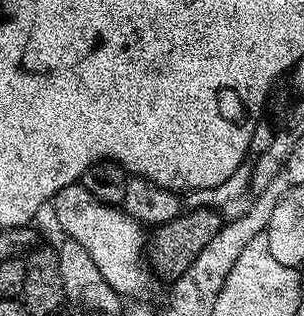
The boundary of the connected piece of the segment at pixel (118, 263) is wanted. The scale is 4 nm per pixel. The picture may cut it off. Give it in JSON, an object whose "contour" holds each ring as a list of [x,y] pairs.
{"contour":[[[81,184],[66,186],[57,192],[53,199],[55,218],[70,241],[81,244],[89,256],[93,256],[93,264],[101,268],[101,276],[124,299],[139,298],[151,286],[153,271],[145,257],[144,227],[137,220],[129,217],[126,211],[117,206],[101,204]]]}

